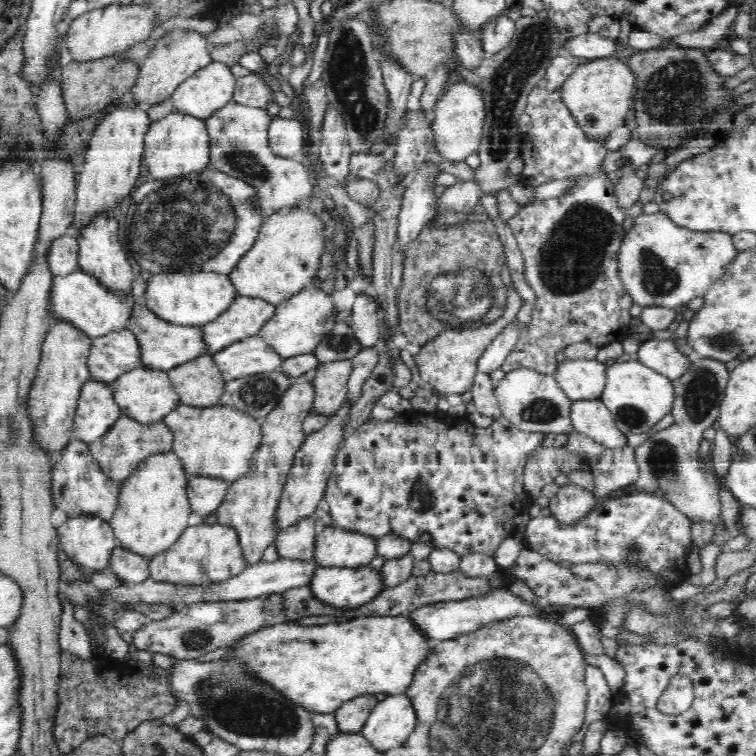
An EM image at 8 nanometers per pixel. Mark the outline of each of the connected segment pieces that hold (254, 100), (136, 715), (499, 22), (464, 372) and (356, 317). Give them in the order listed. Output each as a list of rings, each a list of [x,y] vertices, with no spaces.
[[[252,73],[237,80],[233,100],[243,106],[262,110],[266,110],[268,104],[274,104],[276,101],[268,84],[262,82],[257,74]]]
[[[61,651],[61,677],[58,682],[59,708],[55,715],[54,741],[62,754],[70,754],[88,738],[100,734],[119,741],[134,728],[138,728],[146,720],[162,719],[174,712],[176,700],[171,694],[169,678],[156,675],[150,678],[137,669],[133,662],[112,661],[104,654],[95,655],[91,659],[82,659],[70,652]]]
[[[506,13],[484,24],[480,30],[483,49],[488,55],[503,51],[512,42],[515,35],[515,22]]]
[[[516,288],[508,290],[507,305],[500,318],[494,322],[480,323],[478,326],[463,329],[444,329],[437,337],[429,340],[421,346],[416,354],[416,365],[419,369],[420,379],[429,382],[430,388],[439,395],[464,393],[471,390],[475,374],[477,373],[478,360],[484,351],[492,344],[492,341],[517,318],[523,298],[516,292]]]
[[[372,293],[358,294],[353,303],[349,324],[361,348],[374,348],[380,340],[379,322],[382,315]]]

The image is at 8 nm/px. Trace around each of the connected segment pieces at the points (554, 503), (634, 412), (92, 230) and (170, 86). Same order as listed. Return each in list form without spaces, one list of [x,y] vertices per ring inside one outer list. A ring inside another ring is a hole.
[[[571,483],[559,487],[558,494],[549,502],[549,508],[558,522],[571,524],[578,522],[583,515],[590,514],[597,502],[592,491]]]
[[[639,361],[609,362],[606,368],[606,384],[600,400],[612,413],[616,426],[622,432],[642,434],[673,409],[673,380],[641,364]]]
[[[113,208],[100,211],[82,231],[78,232],[79,253],[78,269],[100,279],[109,290],[121,290],[121,294],[132,294],[132,279],[135,268],[128,262],[126,252],[118,241],[119,223],[115,219]]]
[[[172,32],[164,36],[139,68],[137,82],[131,89],[134,102],[152,107],[158,102],[170,99],[182,82],[213,61],[206,45],[208,39],[204,40],[204,36],[198,32]]]

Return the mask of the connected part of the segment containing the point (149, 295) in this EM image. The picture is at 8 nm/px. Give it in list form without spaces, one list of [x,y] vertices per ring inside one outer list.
[[[195,270],[151,275],[145,290],[146,308],[154,311],[158,318],[182,326],[201,326],[216,320],[239,296],[228,274]]]

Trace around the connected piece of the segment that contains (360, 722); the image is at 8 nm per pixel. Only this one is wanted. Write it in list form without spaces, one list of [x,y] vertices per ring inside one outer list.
[[[360,695],[343,703],[335,711],[338,730],[361,732],[368,716],[374,711],[377,704],[377,698],[374,695]]]

